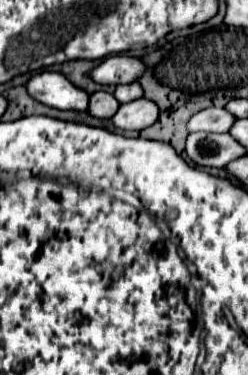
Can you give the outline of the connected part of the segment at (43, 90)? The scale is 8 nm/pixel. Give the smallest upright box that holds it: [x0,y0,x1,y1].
[27,72,89,110]

